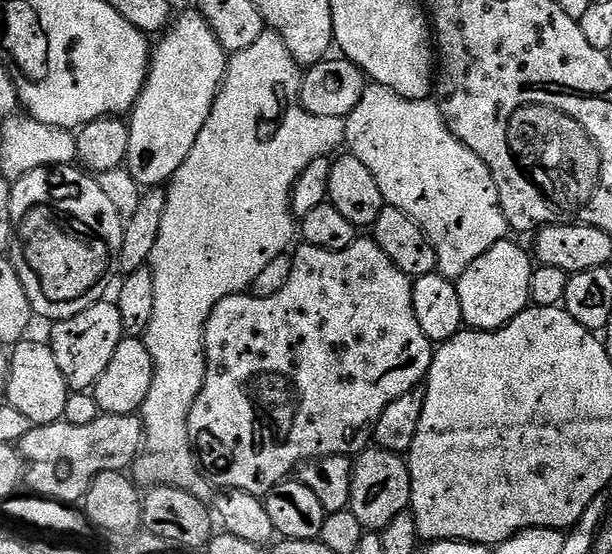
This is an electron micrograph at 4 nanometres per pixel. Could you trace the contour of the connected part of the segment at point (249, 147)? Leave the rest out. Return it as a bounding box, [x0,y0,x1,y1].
[132,31,346,502]

